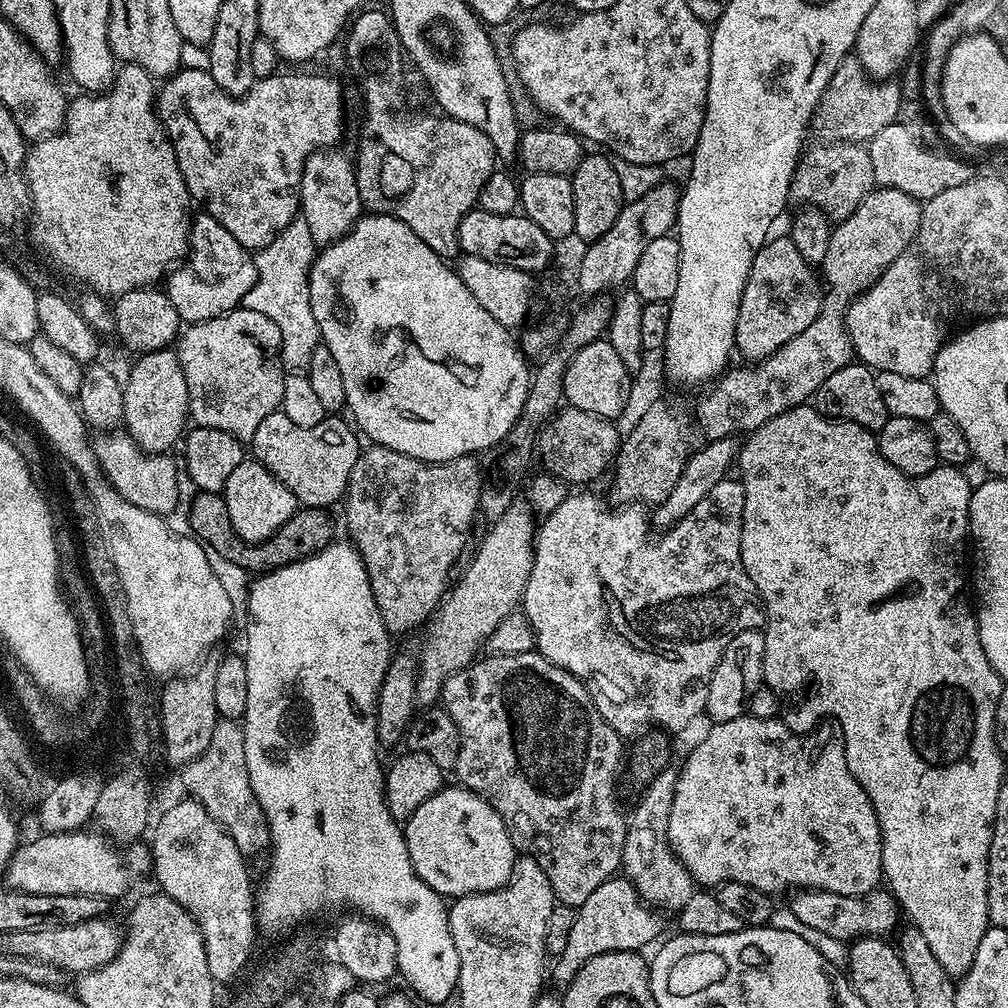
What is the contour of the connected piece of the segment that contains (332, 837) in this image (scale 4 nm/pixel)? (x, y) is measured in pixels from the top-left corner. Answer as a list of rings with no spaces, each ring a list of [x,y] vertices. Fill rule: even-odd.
[[[333,542],[313,556],[276,568],[272,572],[257,575],[253,580],[256,581],[248,592],[248,645],[242,649],[246,662],[246,710],[242,717],[242,729],[250,786],[268,820],[270,855],[272,854],[268,873],[264,876],[264,889],[261,892],[259,889],[254,900],[259,923],[298,924],[315,912],[324,912],[327,908],[338,907],[339,904],[349,904],[352,907],[349,909],[367,916],[368,919],[390,930],[390,934],[396,939],[396,967],[399,975],[401,977],[404,975],[405,982],[413,988],[411,991],[417,997],[420,995],[422,999],[429,1000],[432,1004],[440,1004],[451,996],[453,999],[460,982],[460,959],[458,950],[454,950],[454,938],[450,934],[448,925],[449,905],[445,897],[439,896],[433,888],[426,886],[422,878],[418,878],[410,862],[410,850],[406,846],[401,821],[392,817],[384,797],[386,772],[382,764],[380,768],[381,753],[376,743],[376,703],[394,649],[392,649],[393,637],[382,622],[382,614],[374,602],[374,590],[370,590],[370,578],[366,574],[366,566],[355,544]]]

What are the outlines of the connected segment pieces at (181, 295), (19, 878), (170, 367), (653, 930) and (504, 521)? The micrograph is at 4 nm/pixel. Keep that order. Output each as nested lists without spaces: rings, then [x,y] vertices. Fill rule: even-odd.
[[[200,214],[188,229],[188,251],[182,263],[173,267],[166,276],[166,291],[174,310],[178,310],[185,325],[206,322],[224,316],[241,307],[256,281],[256,262],[253,253],[243,248],[214,217]]]
[[[88,831],[40,834],[29,844],[21,843],[8,863],[7,887],[30,894],[94,894],[105,898],[122,895],[128,888],[123,854],[107,835]]]
[[[171,347],[145,352],[135,357],[136,365],[128,372],[128,380],[123,381],[124,386],[124,422],[123,427],[128,435],[134,438],[145,452],[157,454],[168,454],[172,447],[181,443],[185,435],[184,423],[189,423],[190,413],[188,411],[188,391],[186,390],[186,378],[182,374],[180,357]]]
[[[617,874],[602,882],[602,886],[598,886],[598,890],[576,909],[574,926],[570,926],[570,934],[566,937],[566,950],[555,957],[553,968],[551,965],[551,983],[553,980],[559,986],[571,984],[590,958],[598,958],[607,952],[640,952],[647,944],[655,945],[661,939],[660,919],[661,913],[645,904],[636,893],[636,887],[623,875]]]
[[[513,502],[506,514],[491,521],[489,528],[492,529],[485,534],[476,557],[469,562],[460,581],[451,585],[440,607],[427,621],[424,649],[418,652],[420,673],[416,679],[417,705],[435,705],[440,700],[445,678],[473,663],[487,645],[490,634],[498,630],[498,622],[517,611],[530,578],[537,527],[537,517],[524,502]]]

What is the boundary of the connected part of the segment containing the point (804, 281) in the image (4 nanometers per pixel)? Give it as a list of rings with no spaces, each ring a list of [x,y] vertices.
[[[791,238],[769,239],[758,250],[742,290],[742,302],[738,310],[735,351],[745,356],[745,361],[759,362],[774,354],[790,338],[802,334],[814,318],[820,316],[822,280],[814,273],[813,265],[798,254]]]

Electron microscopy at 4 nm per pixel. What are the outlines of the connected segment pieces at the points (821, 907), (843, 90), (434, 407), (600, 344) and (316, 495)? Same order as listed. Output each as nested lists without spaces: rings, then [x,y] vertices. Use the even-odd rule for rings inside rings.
[[[806,888],[793,891],[791,896],[790,907],[798,917],[798,922],[845,942],[853,942],[866,936],[887,937],[887,932],[897,931],[896,919],[901,919],[902,916],[895,898],[887,890],[867,892],[865,896],[847,896],[827,892],[821,888]]]
[[[849,54],[842,58],[838,70],[834,70],[834,78],[830,78],[810,124],[815,131],[817,128],[825,132],[829,141],[867,142],[878,134],[878,130],[896,123],[899,101],[900,86],[895,79],[877,80],[869,76],[860,59]]]
[[[364,214],[342,239],[323,245],[317,251],[316,260],[308,275],[314,322],[318,322],[323,347],[328,348],[330,354],[334,354],[334,362],[338,362],[338,374],[342,374],[342,383],[346,385],[346,408],[349,413],[352,411],[351,419],[355,427],[365,437],[368,435],[372,444],[381,444],[383,448],[398,450],[410,458],[431,464],[441,464],[443,460],[456,460],[460,456],[481,454],[484,451],[487,453],[495,448],[502,438],[506,438],[506,434],[510,434],[514,422],[518,422],[532,385],[532,372],[528,368],[530,360],[524,355],[517,337],[509,328],[502,326],[498,318],[478,306],[478,298],[474,298],[474,294],[466,290],[459,271],[448,264],[451,263],[445,257],[434,254],[434,250],[430,250],[430,246],[426,246],[426,242],[422,242],[422,238],[418,238],[418,234],[414,234],[414,230],[410,230],[410,226],[406,226],[398,218],[383,214]]]
[[[608,339],[595,340],[590,346],[582,346],[582,350],[574,354],[570,366],[566,366],[564,398],[571,407],[586,410],[586,414],[612,420],[622,414],[630,398],[632,379],[628,368],[622,366],[622,358],[618,358],[618,350],[610,346]]]
[[[277,410],[266,414],[258,430],[254,430],[254,438],[250,441],[251,455],[259,464],[264,464],[266,470],[270,470],[270,474],[274,474],[274,478],[278,478],[278,482],[290,490],[290,494],[294,494],[297,505],[328,510],[336,499],[337,503],[347,493],[350,474],[354,470],[354,462],[358,462],[360,457],[362,443],[357,429],[347,419],[340,419],[344,418],[325,418],[318,422],[318,426],[297,426],[286,418],[284,412]]]

